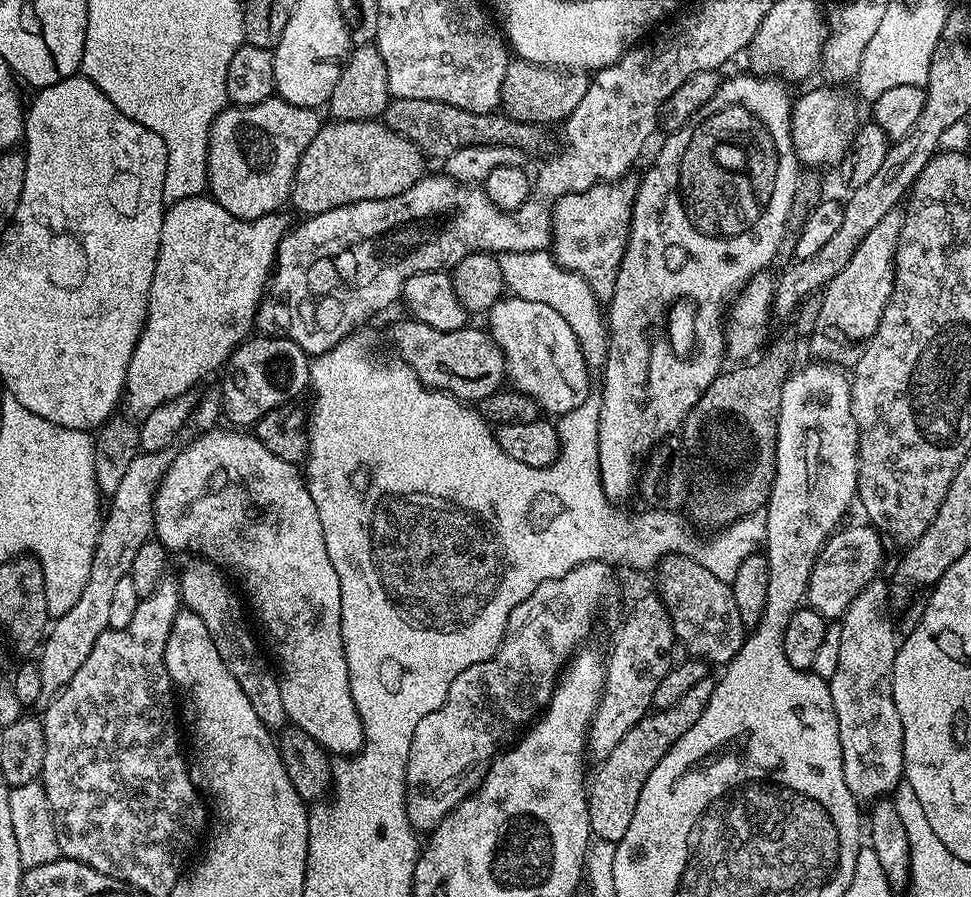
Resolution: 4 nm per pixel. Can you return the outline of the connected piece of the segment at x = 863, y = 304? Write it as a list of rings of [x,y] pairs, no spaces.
[[[900,208],[890,210],[866,238],[862,246],[854,250],[854,258],[846,267],[825,284],[820,296],[820,313],[814,326],[810,343],[817,361],[837,366],[854,366],[862,358],[864,345],[878,330],[878,322],[890,302],[890,294],[896,277],[896,248],[900,245],[900,231],[904,212]]]

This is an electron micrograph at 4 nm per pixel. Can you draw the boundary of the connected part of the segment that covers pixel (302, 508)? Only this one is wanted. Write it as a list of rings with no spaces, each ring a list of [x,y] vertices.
[[[217,426],[209,431],[199,433],[195,438],[197,440],[192,440],[183,449],[182,447],[177,451],[176,457],[172,460],[172,465],[166,470],[166,474],[160,479],[160,485],[156,488],[156,497],[152,503],[152,519],[154,521],[154,536],[155,539],[159,540],[165,548],[171,550],[173,553],[184,552],[189,548],[192,554],[197,557],[211,560],[217,568],[223,570],[235,583],[238,585],[239,591],[243,593],[246,597],[248,595],[247,603],[250,605],[252,603],[252,608],[256,611],[256,616],[260,619],[260,624],[264,627],[264,632],[268,635],[268,644],[272,647],[272,652],[276,655],[276,660],[280,663],[280,668],[278,667],[278,679],[280,681],[280,689],[282,690],[282,706],[284,707],[284,715],[295,727],[306,730],[306,734],[310,734],[310,738],[314,738],[320,743],[324,748],[325,752],[331,754],[336,758],[347,758],[360,751],[364,747],[364,727],[360,721],[360,715],[358,710],[354,706],[354,698],[350,694],[350,674],[348,673],[348,667],[346,666],[346,650],[342,646],[342,626],[340,625],[340,619],[342,618],[342,594],[340,593],[340,579],[338,578],[338,573],[334,571],[334,562],[330,562],[330,554],[326,550],[326,538],[322,534],[322,522],[318,522],[318,506],[314,506],[314,498],[310,498],[310,490],[308,489],[305,477],[302,475],[301,469],[295,464],[290,462],[282,462],[282,458],[278,458],[278,454],[270,454],[270,450],[266,450],[266,446],[262,446],[262,442],[256,440],[255,435],[249,434],[248,436],[244,430],[229,430],[224,426]]]

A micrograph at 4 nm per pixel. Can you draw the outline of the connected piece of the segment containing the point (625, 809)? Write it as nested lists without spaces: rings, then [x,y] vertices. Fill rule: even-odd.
[[[709,678],[702,682],[694,682],[687,694],[682,694],[674,706],[653,711],[642,717],[630,730],[626,730],[622,742],[610,750],[610,754],[599,761],[596,773],[591,773],[588,790],[588,813],[592,836],[596,840],[609,840],[616,844],[630,827],[630,818],[634,818],[634,810],[638,806],[638,794],[642,794],[642,786],[646,786],[646,778],[654,771],[654,766],[666,758],[666,754],[702,718],[702,710],[706,710],[706,702],[710,702],[710,694],[714,694],[716,680]]]

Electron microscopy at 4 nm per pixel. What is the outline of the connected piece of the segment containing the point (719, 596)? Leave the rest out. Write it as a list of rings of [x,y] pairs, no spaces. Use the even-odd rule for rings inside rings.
[[[665,555],[656,564],[656,588],[667,612],[671,616],[673,637],[689,651],[695,659],[719,666],[727,665],[737,656],[744,645],[747,627],[738,613],[737,602],[731,583],[715,581],[710,570],[688,556]],[[712,586],[716,587],[716,596],[712,596]]]

